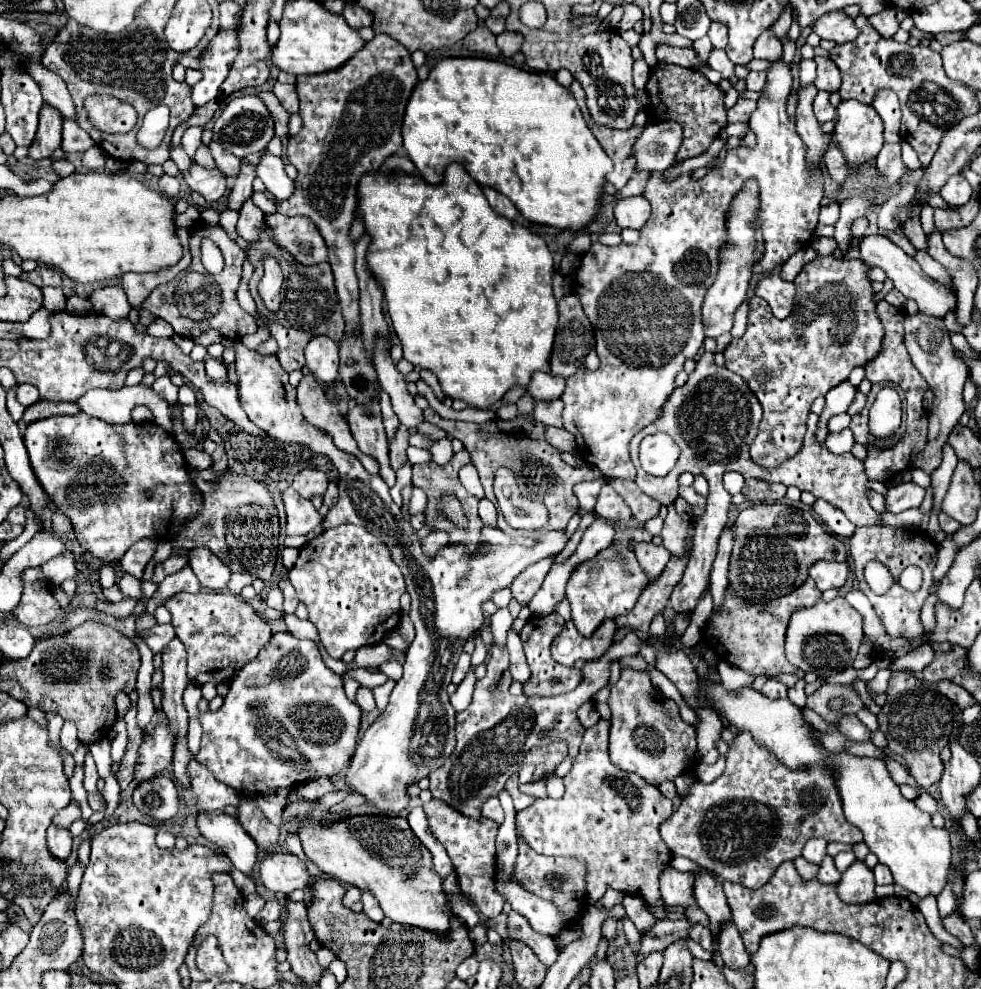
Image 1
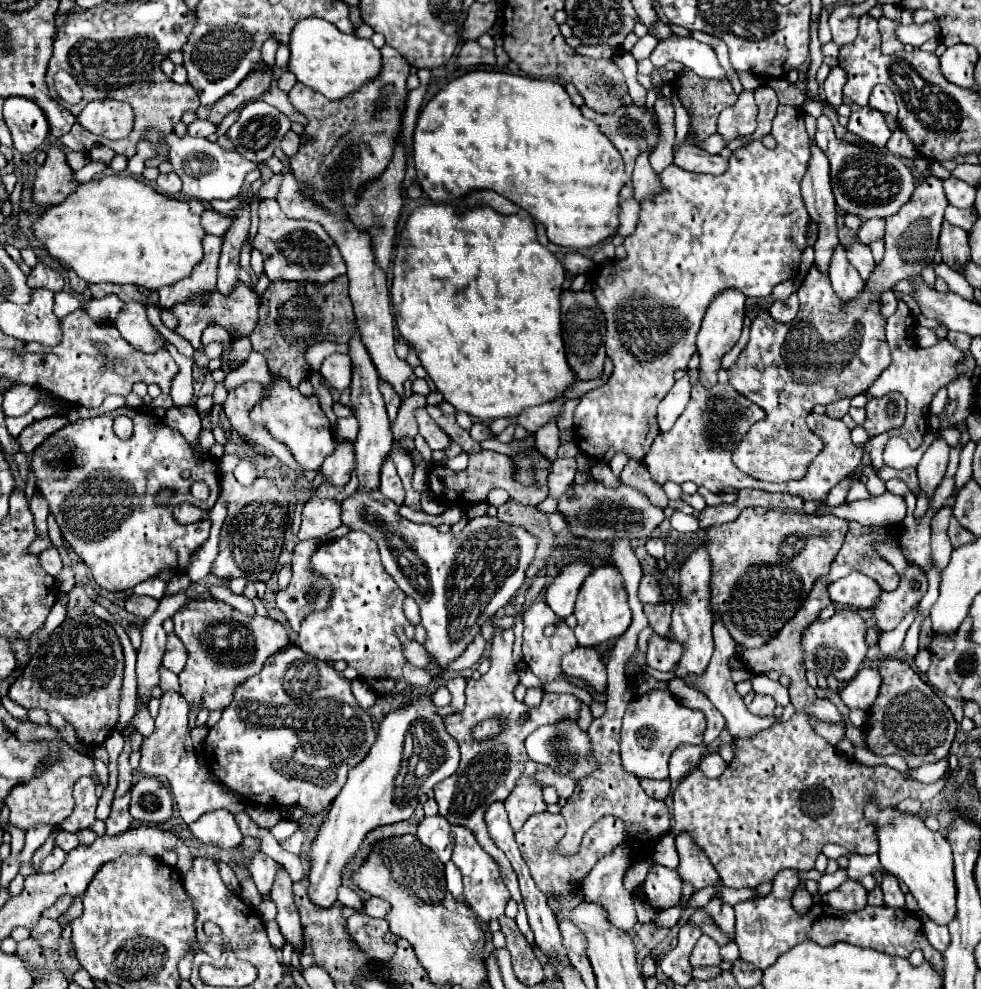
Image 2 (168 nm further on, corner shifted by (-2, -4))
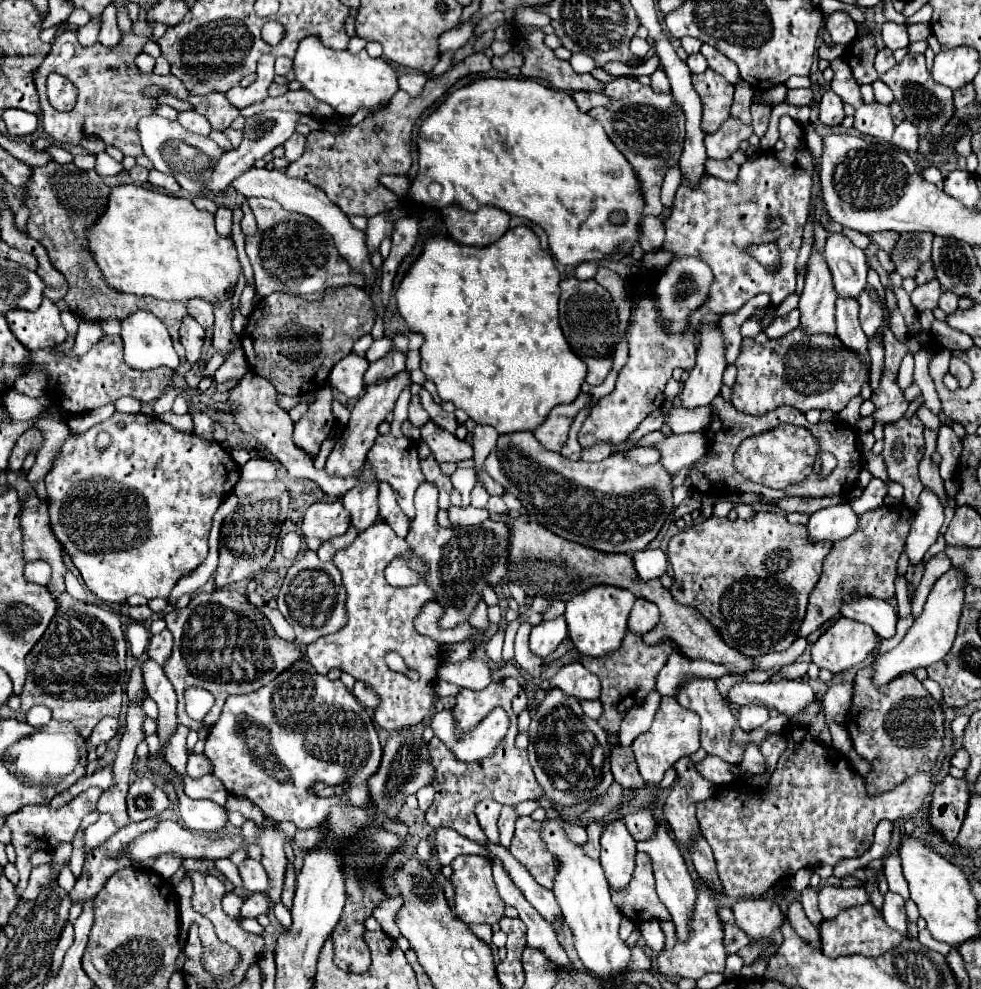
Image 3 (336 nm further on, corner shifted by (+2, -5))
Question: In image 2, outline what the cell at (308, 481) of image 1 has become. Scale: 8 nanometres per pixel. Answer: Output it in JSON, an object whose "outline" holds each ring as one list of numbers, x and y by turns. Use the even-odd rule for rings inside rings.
{"outline":[[346,441,346,447,338,445,334,449,334,453,324,459,320,469,322,469,324,477,328,479,328,483,332,483,336,487,344,487,350,481,350,475,354,469,354,459,356,459,354,445,350,441]]}

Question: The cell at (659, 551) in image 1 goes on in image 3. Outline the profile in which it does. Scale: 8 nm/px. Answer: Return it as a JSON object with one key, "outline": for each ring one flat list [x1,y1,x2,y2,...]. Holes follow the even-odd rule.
{"outline":[[636,598,630,616,628,616,628,628,636,634,646,634,648,630,652,630,658,622,658,610,656,606,652,606,650,602,642,602,644,598]]}

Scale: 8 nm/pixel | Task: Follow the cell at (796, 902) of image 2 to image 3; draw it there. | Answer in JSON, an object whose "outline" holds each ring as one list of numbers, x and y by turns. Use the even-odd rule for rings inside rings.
{"outline":[[794,900,794,902,788,904,786,918,788,918,790,926,798,932,800,938,804,938,806,942,812,942,814,946,820,948,820,934,818,934,818,928,806,918,806,914,804,914,804,910,802,910,802,904,800,904,798,900]]}

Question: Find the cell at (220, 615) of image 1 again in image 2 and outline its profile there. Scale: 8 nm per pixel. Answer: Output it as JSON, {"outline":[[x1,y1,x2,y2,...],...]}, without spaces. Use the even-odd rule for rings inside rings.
{"outline":[[214,599,190,601,174,613,172,621,174,633,180,637,188,651,186,667,178,675,180,693,190,705,198,707,198,711,224,711,232,701,234,689,242,685,248,677,258,675,270,655,290,645,288,633,278,621,260,615,244,615,234,607],[220,627,226,627,224,633,220,631]]}

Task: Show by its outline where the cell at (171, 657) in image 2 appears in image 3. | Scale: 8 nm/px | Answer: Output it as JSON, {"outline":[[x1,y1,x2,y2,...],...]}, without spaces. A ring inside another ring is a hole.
{"outline":[[168,630,160,632,158,636,152,636,150,638,150,644,148,644,148,656,158,662,160,666,172,656,172,634]]}

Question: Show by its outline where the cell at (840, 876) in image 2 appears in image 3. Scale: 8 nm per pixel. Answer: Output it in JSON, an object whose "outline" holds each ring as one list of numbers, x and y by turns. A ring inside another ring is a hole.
{"outline":[[808,886,808,888,802,890,802,908,804,908,808,920,810,920,814,926,818,926,818,924,822,922,822,914,820,914,820,910,818,910,818,890,816,890,816,888]]}

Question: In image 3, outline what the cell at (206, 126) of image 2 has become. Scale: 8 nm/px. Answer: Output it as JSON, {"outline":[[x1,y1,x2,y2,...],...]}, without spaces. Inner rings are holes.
{"outline":[[180,112,178,114,178,122,186,128,186,130,190,130,190,132,194,132,194,134,204,134,204,136,208,136,210,134,210,122,204,118,204,116,200,116,198,112]]}

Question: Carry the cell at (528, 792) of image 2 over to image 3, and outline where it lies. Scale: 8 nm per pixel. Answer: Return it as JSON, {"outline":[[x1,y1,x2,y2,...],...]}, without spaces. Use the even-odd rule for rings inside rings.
{"outline":[[502,806,502,814,498,820,498,830,500,830,500,844,504,848,510,846,512,836,514,836,514,824,520,818,520,814,516,812,514,806]]}

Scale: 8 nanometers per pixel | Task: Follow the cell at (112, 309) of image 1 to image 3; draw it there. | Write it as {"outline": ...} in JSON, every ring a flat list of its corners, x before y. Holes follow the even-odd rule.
{"outline":[[136,310,122,322,124,360,136,370,152,370,158,366,178,368,180,360,172,346,166,326,148,310]]}

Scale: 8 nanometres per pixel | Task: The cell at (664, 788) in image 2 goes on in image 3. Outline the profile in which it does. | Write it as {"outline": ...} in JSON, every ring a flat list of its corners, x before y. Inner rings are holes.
{"outline":[[614,746,612,748,612,758,610,758,610,764,612,764,612,774,614,774,614,780,620,782,624,788,630,788,630,790,638,790,638,788,644,788,644,780,642,776,636,772,636,762,634,762,634,754,630,748,624,748,624,746]]}

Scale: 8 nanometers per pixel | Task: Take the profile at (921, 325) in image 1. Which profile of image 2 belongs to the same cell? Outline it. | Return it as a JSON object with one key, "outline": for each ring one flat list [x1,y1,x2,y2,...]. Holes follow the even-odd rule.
{"outline":[[938,435,930,449,924,453,924,457,918,463,918,479,920,479,920,489,928,499,932,499,936,487,942,483,946,467,948,467,948,443,942,441]]}

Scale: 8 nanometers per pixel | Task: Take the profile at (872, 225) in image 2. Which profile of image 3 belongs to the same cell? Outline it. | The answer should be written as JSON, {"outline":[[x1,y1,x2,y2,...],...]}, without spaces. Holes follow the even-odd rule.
{"outline":[[890,230,870,234,870,242,876,244,876,246,878,246,880,250,884,250,884,252,890,252,890,250,894,248,896,240,898,240,898,234,896,234,896,232,890,232]]}

